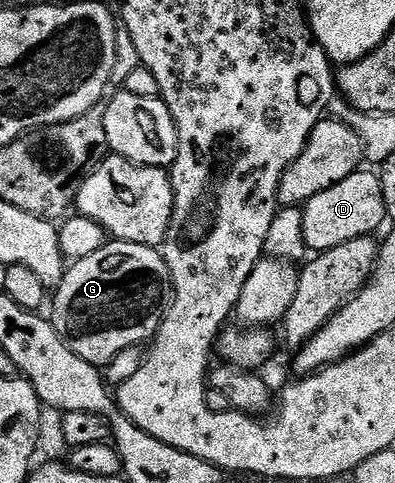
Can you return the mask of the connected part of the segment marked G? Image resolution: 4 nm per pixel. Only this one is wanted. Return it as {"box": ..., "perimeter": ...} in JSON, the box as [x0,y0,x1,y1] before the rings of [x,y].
{"box":[51,240,173,367],"perimeter":[[[110,240],[99,251],[80,257],[65,270],[65,278],[57,286],[51,297],[51,320],[55,331],[87,363],[98,367],[108,366],[119,351],[127,347],[144,346],[150,339],[158,336],[165,310],[173,299],[173,280],[165,262],[164,252],[151,245],[140,245],[130,241]]]}

